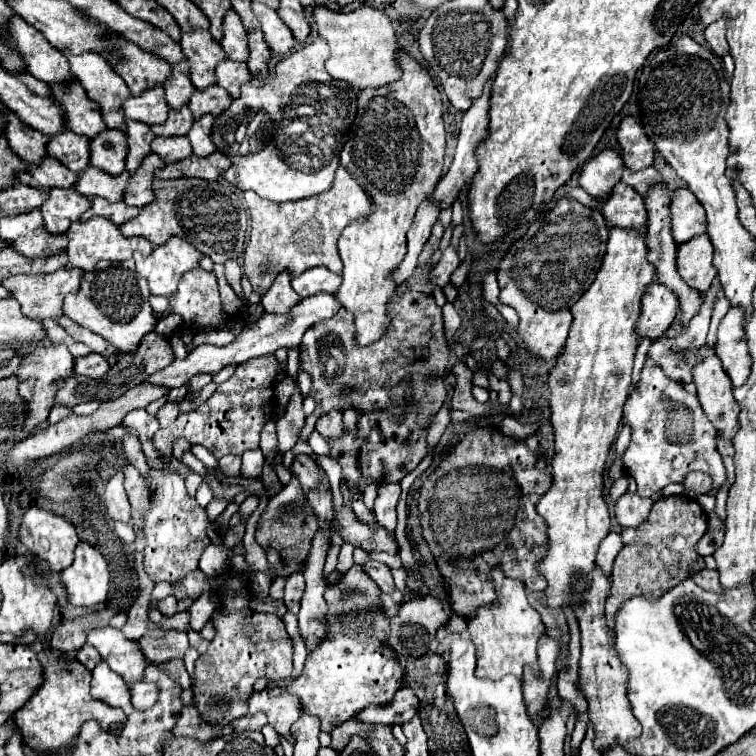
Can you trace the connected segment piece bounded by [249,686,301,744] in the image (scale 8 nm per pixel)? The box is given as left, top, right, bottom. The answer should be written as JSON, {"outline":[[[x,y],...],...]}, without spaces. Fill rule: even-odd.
{"outline":[[[271,686],[261,692],[253,692],[249,698],[249,712],[265,712],[269,718],[269,724],[277,730],[277,734],[284,736],[294,744],[291,734],[291,724],[301,716],[301,698],[291,694],[289,688]],[[273,690],[279,690],[279,694],[273,694]]]}

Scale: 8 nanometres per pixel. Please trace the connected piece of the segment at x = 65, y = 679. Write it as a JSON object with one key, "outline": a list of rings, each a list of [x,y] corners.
{"outline":[[[41,650],[39,658],[43,664],[45,682],[37,688],[31,700],[13,714],[13,720],[21,730],[21,736],[27,748],[37,750],[41,754],[59,752],[79,736],[81,726],[89,720],[97,720],[99,726],[105,730],[109,730],[111,724],[125,720],[121,710],[115,710],[91,696],[89,692],[91,672],[83,664],[79,664],[77,660],[65,660],[55,650]]]}

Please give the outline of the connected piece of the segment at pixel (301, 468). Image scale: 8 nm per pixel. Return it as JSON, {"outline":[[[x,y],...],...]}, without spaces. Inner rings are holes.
{"outline":[[[299,454],[295,456],[293,460],[293,466],[291,466],[291,472],[299,478],[301,486],[305,492],[311,492],[311,490],[317,490],[319,486],[319,480],[323,478],[323,472],[321,468],[315,464],[315,460],[307,454]]]}

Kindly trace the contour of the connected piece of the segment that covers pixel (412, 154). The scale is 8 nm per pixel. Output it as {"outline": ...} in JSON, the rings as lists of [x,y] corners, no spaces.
{"outline":[[[403,48],[397,52],[397,64],[401,68],[401,78],[393,84],[385,84],[381,88],[365,88],[357,96],[357,114],[351,126],[349,140],[341,150],[341,166],[355,176],[355,180],[363,186],[363,190],[371,196],[373,214],[365,222],[353,222],[339,236],[339,254],[343,260],[343,282],[335,292],[339,304],[355,316],[355,344],[369,346],[377,342],[385,330],[389,328],[387,302],[397,290],[397,282],[393,280],[393,270],[401,264],[407,252],[405,234],[413,222],[413,214],[417,206],[433,194],[441,170],[443,170],[443,154],[445,154],[445,126],[443,126],[443,106],[439,90],[435,88],[433,78],[423,70]]]}

